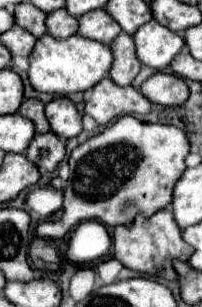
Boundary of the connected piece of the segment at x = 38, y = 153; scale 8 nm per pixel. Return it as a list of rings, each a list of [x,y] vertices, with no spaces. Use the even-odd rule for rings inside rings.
[[[53,131],[37,133],[27,149],[27,159],[37,167],[45,167],[47,171],[55,171],[57,165],[65,157],[65,141],[59,139]]]

